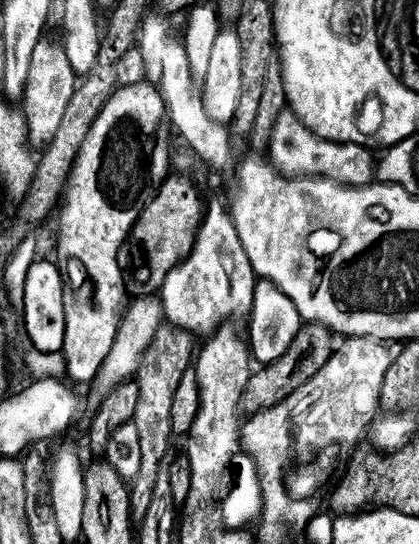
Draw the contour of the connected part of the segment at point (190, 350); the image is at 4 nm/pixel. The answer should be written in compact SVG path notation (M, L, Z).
M174 324L160 326L157 336L153 336L153 344L143 357L139 366L137 381L141 388L141 397L135 413L135 424L141 436L142 463L141 472L129 482L131 488L131 521L141 524L148 515L149 507L157 487L157 476L160 475L161 464L171 453L171 438L175 434L173 428L173 400L177 396L177 388L181 384L181 376L192 369L193 359L197 354L197 342L192 331Z

